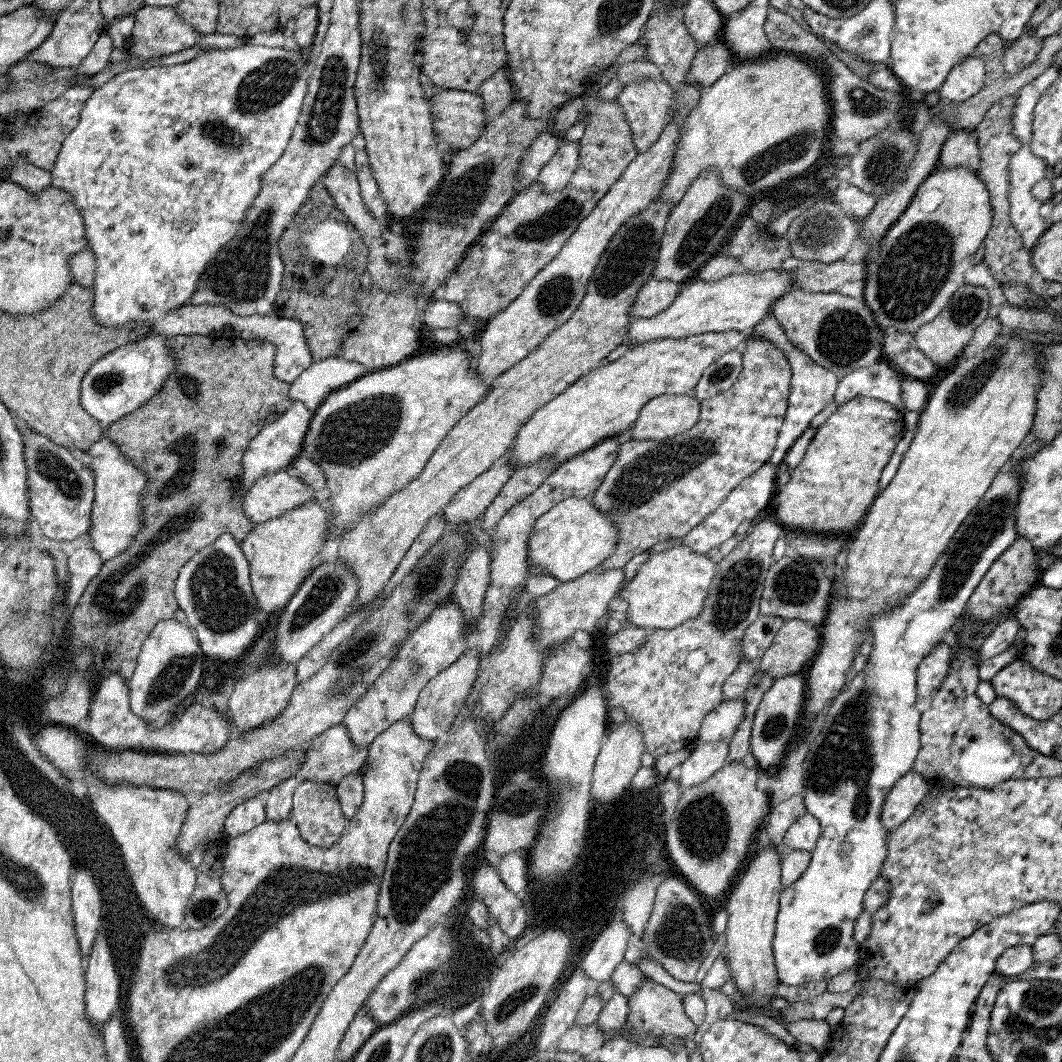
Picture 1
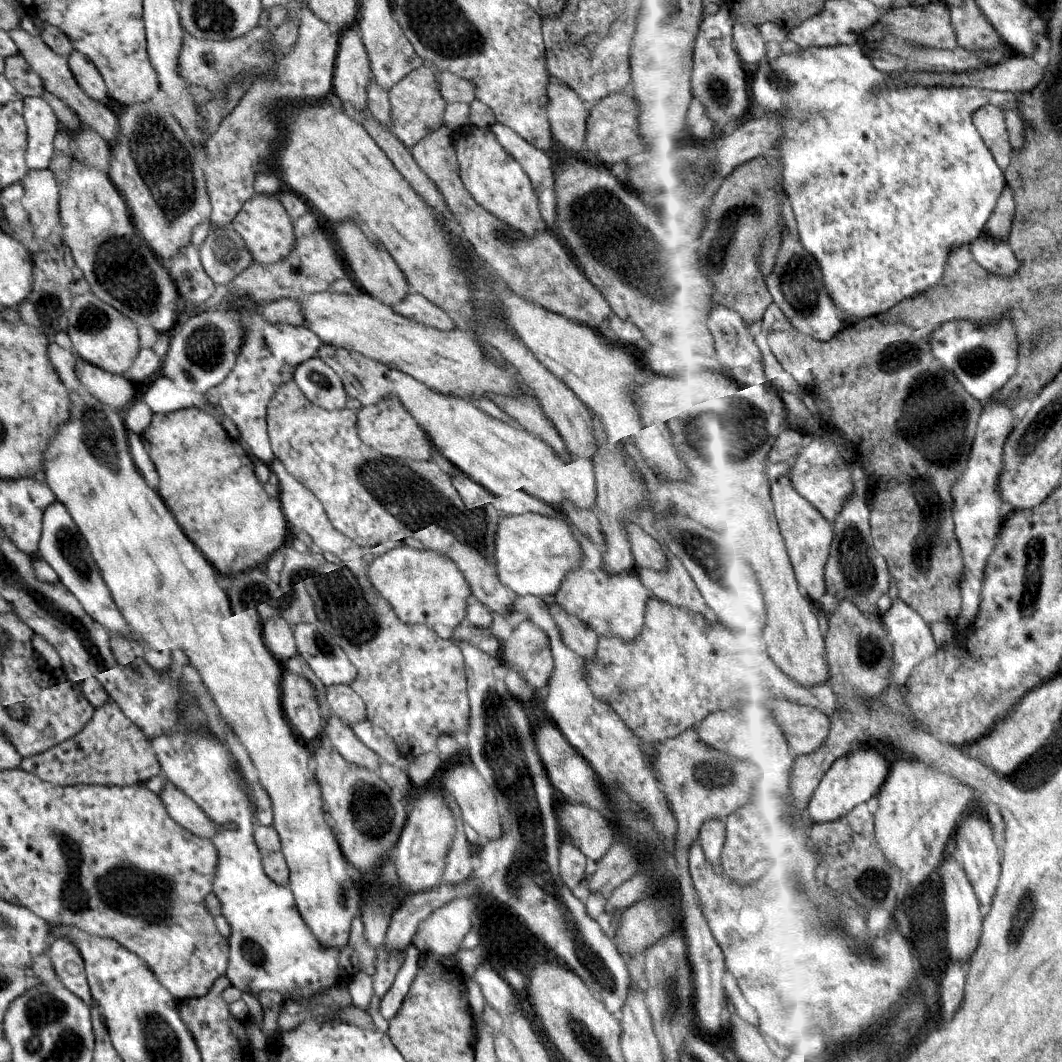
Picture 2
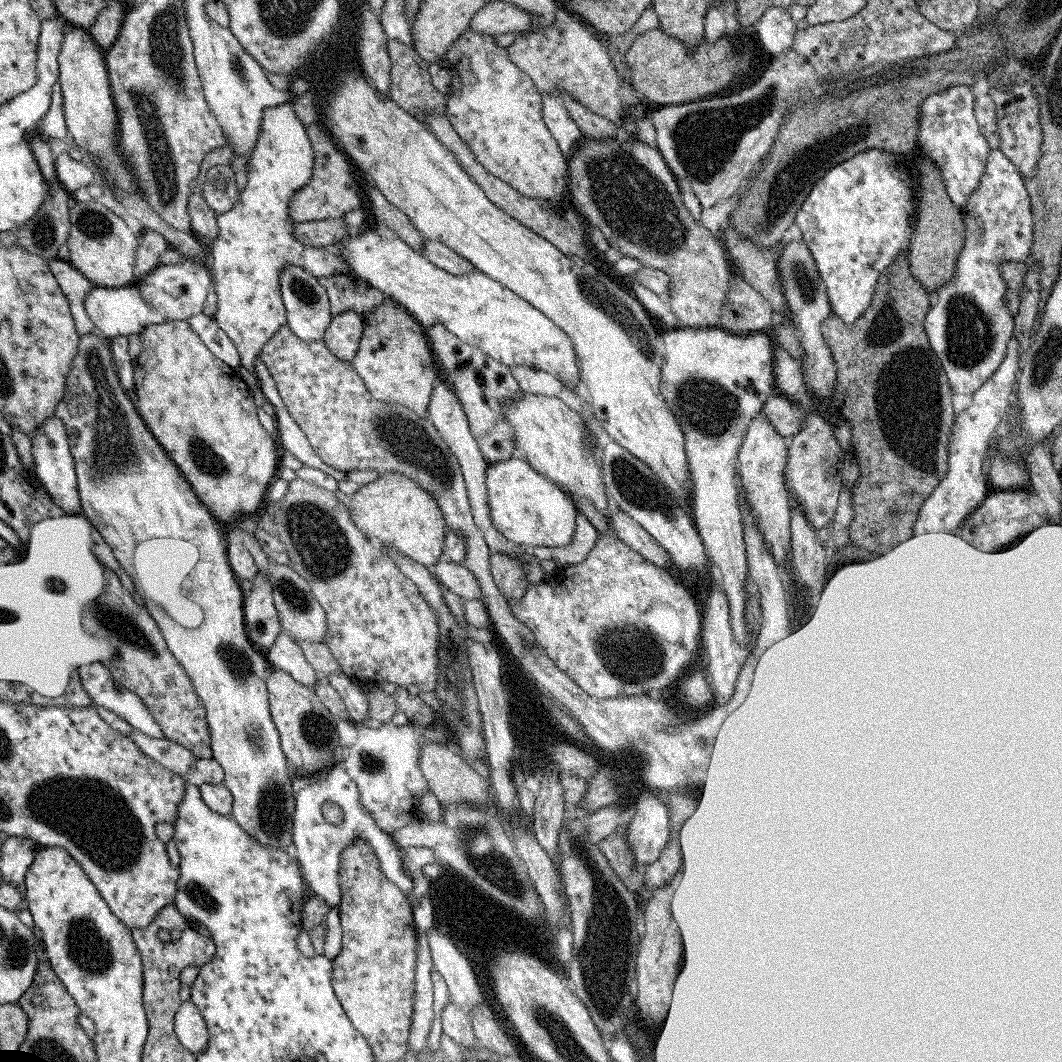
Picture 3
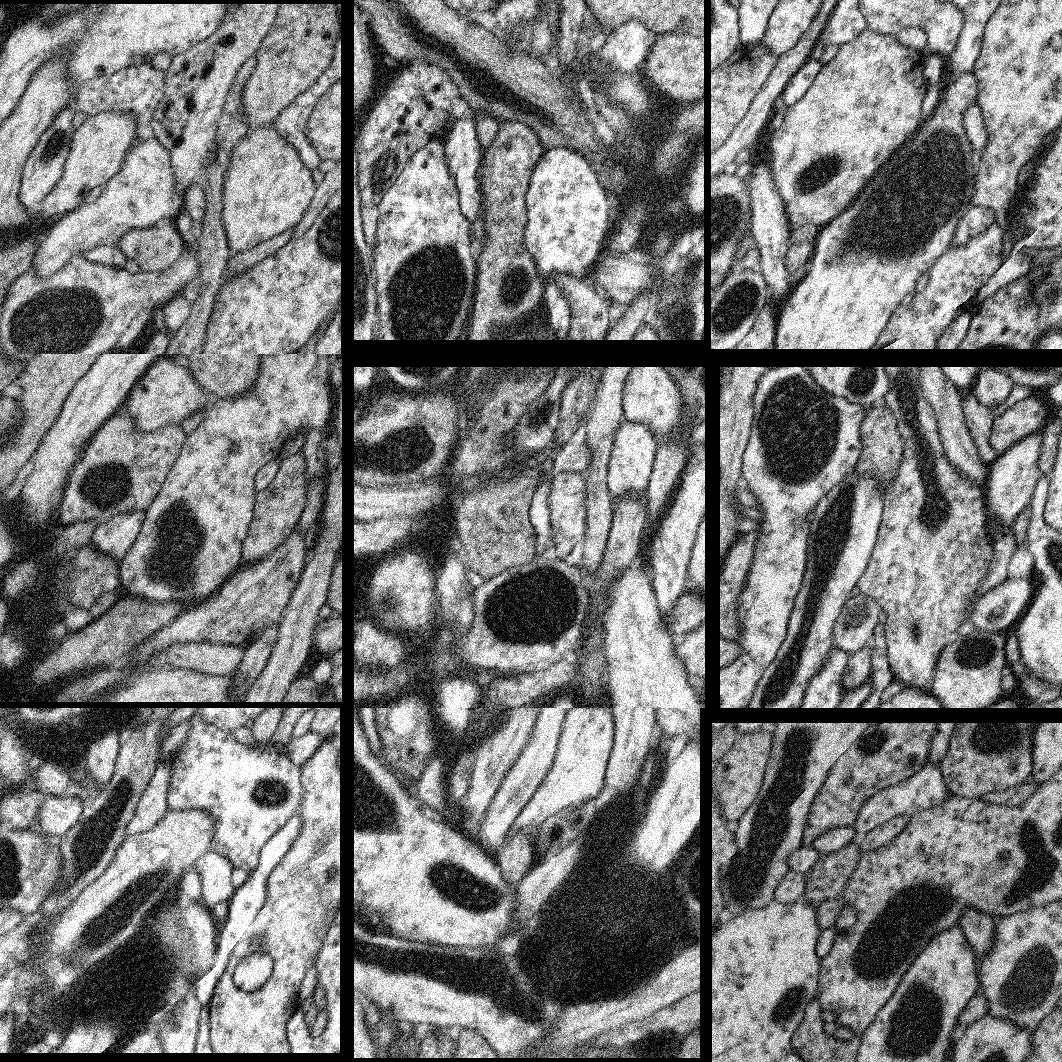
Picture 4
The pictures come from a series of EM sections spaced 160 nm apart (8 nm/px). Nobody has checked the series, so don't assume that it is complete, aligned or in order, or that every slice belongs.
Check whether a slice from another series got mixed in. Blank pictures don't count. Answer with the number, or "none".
none

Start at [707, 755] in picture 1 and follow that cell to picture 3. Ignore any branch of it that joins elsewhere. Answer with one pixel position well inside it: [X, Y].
[284, 655]

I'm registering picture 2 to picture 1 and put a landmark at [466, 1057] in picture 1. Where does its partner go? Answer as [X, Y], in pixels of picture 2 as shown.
[607, 1061]

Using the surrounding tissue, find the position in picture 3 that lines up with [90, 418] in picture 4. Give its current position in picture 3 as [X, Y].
[616, 37]

